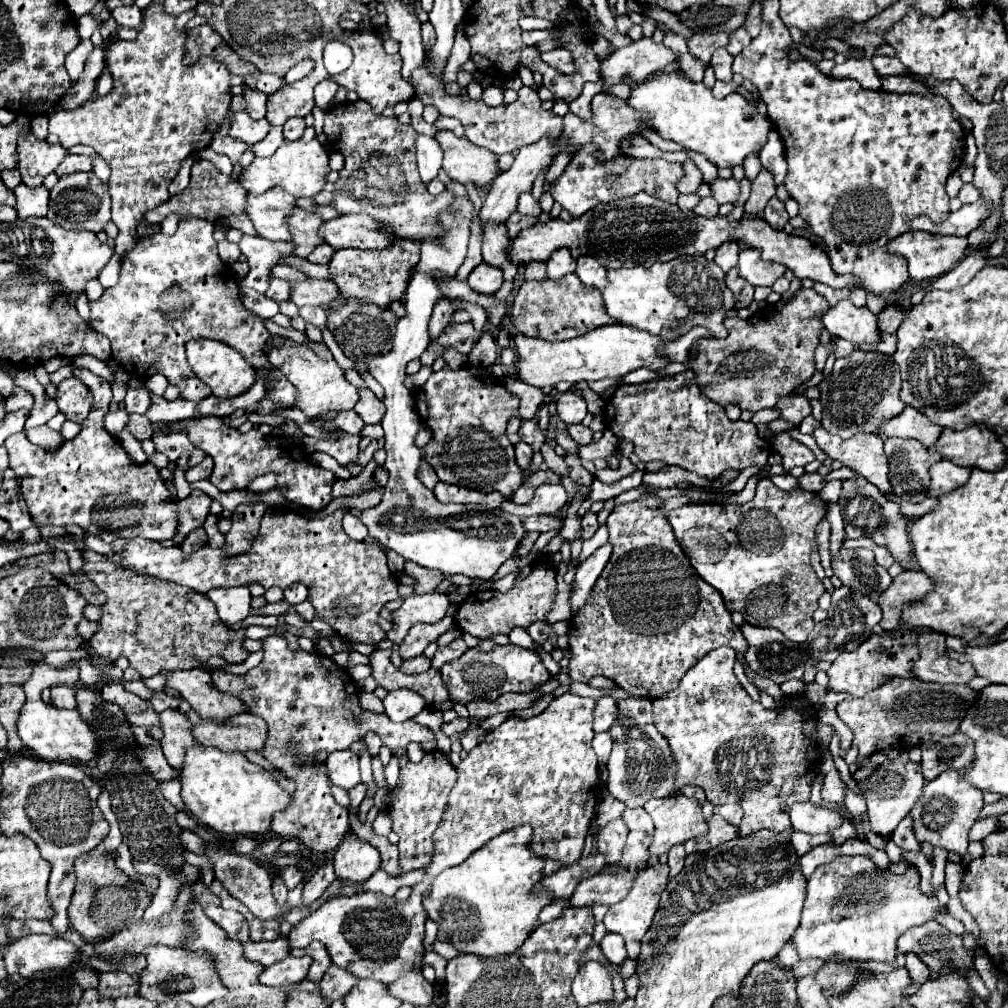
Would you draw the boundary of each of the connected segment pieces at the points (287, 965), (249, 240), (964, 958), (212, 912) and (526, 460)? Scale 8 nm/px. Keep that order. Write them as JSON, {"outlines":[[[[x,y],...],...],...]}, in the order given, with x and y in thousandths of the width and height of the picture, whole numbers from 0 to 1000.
{"outlines":[[[[286,948],[278,954],[274,954],[272,958],[264,960],[262,966],[258,968],[258,974],[262,978],[270,978],[270,980],[290,980],[290,976],[296,976],[298,972],[304,970],[306,960],[310,956],[308,948],[300,948],[300,950],[292,950]]],[[[242,234],[236,244],[248,264],[248,270],[238,278],[238,284],[242,288],[254,288],[258,292],[266,288],[270,266],[276,264],[278,258],[292,252],[290,240],[268,240],[256,234]]],[[[929,913],[915,919],[907,919],[891,931],[891,944],[909,946],[923,962],[937,958],[962,958],[966,946],[956,940],[954,929],[940,925]]],[[[206,899],[204,903],[204,909],[210,913],[210,915],[214,915],[222,925],[224,925],[224,929],[226,931],[230,931],[230,933],[236,933],[236,935],[246,935],[246,915],[244,915],[244,911],[238,907],[238,905],[230,905],[230,903],[222,903],[222,901],[218,901],[218,899]]],[[[516,438],[510,444],[512,444],[512,460],[518,466],[522,466],[526,462],[526,458],[528,458],[528,444],[522,438]]]]}

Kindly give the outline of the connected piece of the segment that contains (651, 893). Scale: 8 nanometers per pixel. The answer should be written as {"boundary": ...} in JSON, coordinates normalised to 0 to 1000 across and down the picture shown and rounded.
{"boundary":[[[649,857],[649,859],[643,859],[639,865],[635,865],[631,869],[631,875],[629,875],[629,881],[627,885],[615,895],[615,897],[607,897],[601,911],[599,911],[599,919],[603,925],[611,925],[619,931],[621,935],[621,942],[623,942],[623,950],[631,952],[633,946],[635,946],[635,937],[637,937],[637,931],[639,927],[643,925],[645,921],[645,915],[653,903],[653,895],[655,895],[655,887],[657,883],[663,879],[665,871],[663,871],[663,857]]]}

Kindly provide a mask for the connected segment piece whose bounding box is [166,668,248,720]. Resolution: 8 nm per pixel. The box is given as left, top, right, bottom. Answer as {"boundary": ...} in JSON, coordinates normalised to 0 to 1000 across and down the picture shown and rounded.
{"boundary":[[[190,663],[190,665],[177,665],[177,667],[165,667],[165,681],[171,681],[179,687],[181,692],[185,692],[188,696],[188,700],[192,702],[192,706],[196,706],[200,712],[206,710],[206,714],[226,714],[234,708],[242,708],[246,706],[242,702],[242,698],[238,698],[238,694],[234,694],[234,690],[224,690],[224,687],[216,687],[214,681],[210,679],[208,667],[204,667],[202,663]]]}

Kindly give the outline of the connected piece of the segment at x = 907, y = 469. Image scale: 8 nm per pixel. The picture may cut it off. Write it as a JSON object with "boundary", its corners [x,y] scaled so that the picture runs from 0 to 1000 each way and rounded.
{"boundary":[[[879,435],[877,446],[883,464],[883,492],[905,500],[915,498],[921,492],[921,464],[937,452],[923,450],[917,440],[903,435]]]}

